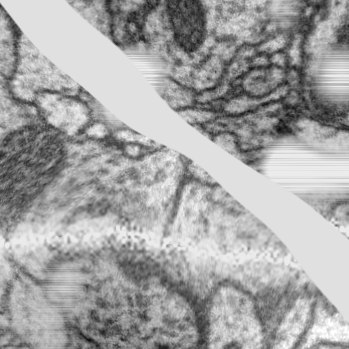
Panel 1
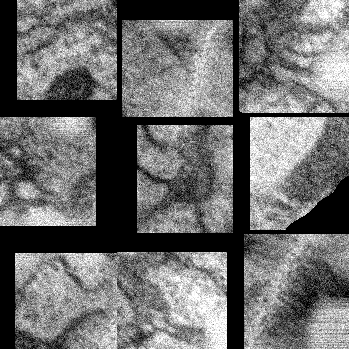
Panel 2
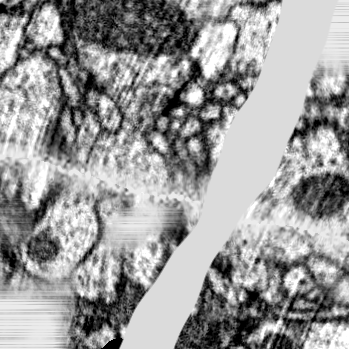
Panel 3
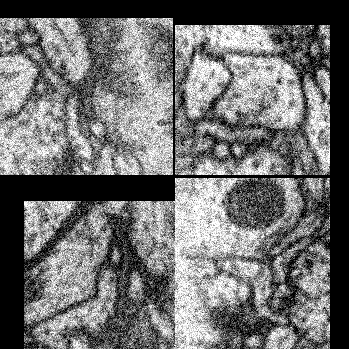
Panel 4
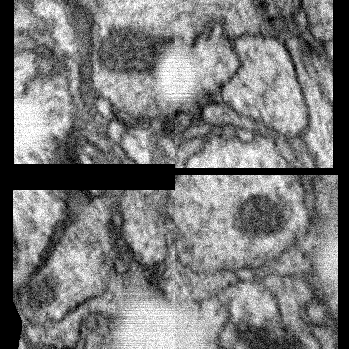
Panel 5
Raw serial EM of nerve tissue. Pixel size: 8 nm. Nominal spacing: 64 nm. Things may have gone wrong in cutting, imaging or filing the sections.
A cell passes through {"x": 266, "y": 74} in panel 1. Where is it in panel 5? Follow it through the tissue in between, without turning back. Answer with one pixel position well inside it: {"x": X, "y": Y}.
{"x": 212, "y": 314}

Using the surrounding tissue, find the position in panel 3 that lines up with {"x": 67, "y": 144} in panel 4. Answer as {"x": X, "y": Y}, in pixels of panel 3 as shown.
{"x": 60, "y": 98}

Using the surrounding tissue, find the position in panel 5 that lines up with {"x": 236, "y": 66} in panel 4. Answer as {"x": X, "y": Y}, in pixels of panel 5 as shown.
{"x": 242, "y": 53}

